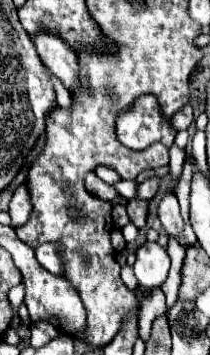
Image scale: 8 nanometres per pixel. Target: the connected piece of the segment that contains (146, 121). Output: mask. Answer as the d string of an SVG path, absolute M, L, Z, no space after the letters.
M142 95L130 111L118 117L116 133L120 143L130 149L146 149L156 141L170 147L176 137L172 125L162 117L156 97L150 95Z

